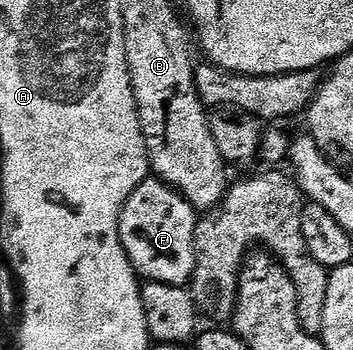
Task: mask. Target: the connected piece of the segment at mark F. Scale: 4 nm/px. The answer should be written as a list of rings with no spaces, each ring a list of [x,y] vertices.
[[[155,178],[143,180],[134,190],[134,194],[130,194],[130,198],[120,215],[120,241],[137,277],[153,284],[185,287],[191,281],[196,265],[194,234],[196,233],[197,219],[197,209],[185,202],[184,197],[179,196],[169,184],[163,184],[162,181]]]

